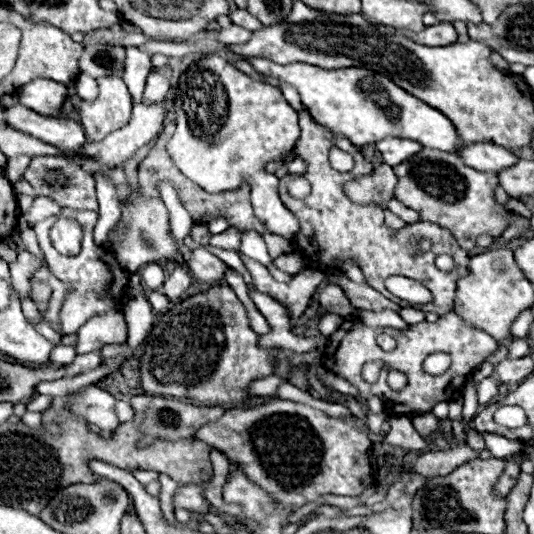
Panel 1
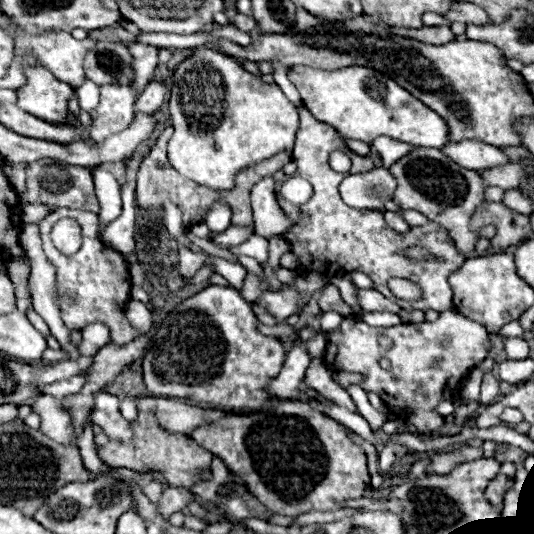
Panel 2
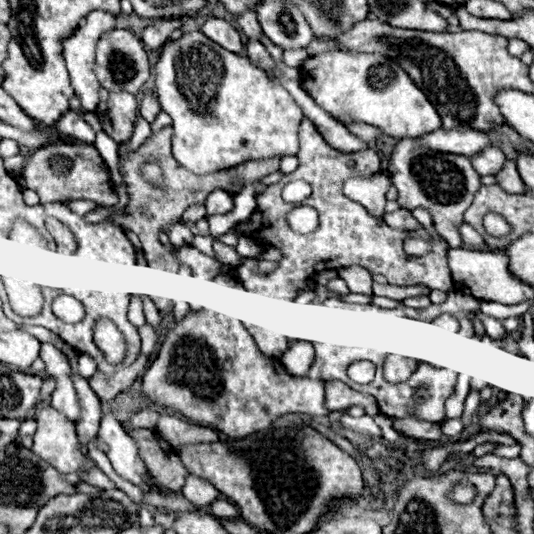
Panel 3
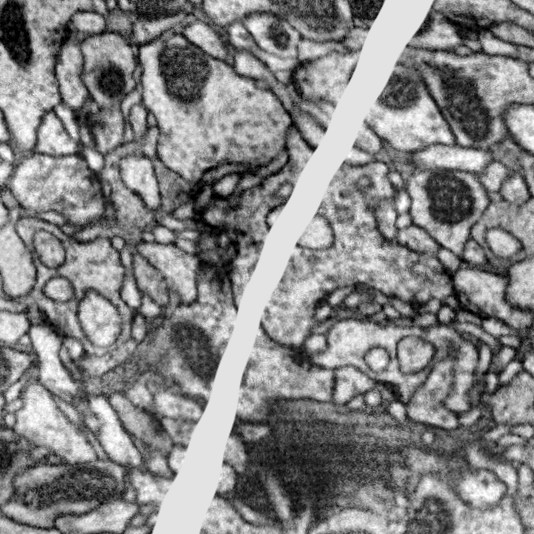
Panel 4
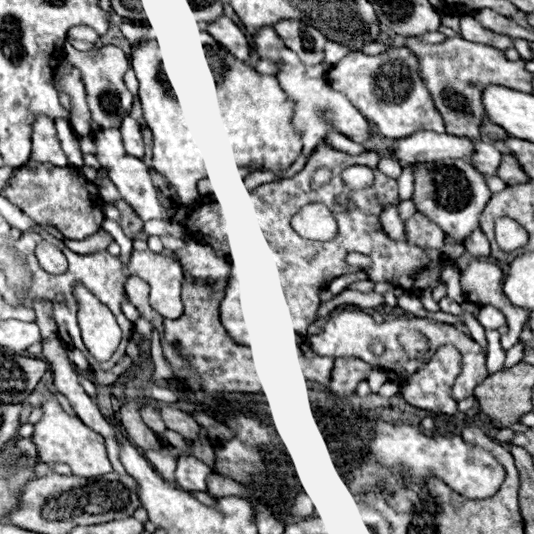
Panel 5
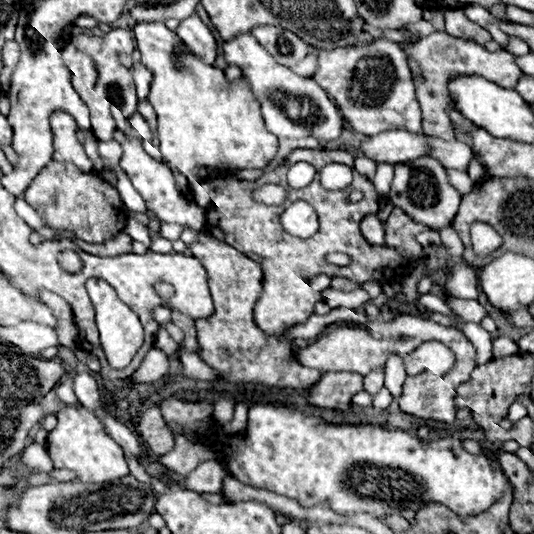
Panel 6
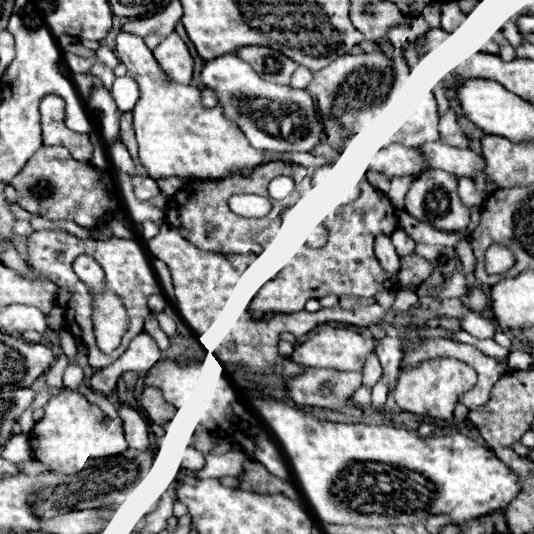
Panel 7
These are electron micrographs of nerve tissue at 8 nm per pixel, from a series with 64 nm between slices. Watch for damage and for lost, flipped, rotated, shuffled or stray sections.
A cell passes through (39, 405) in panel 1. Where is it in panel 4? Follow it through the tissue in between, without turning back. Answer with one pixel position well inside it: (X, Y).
(39, 419)

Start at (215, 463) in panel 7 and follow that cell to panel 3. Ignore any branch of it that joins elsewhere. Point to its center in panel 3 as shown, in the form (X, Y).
(201, 493)

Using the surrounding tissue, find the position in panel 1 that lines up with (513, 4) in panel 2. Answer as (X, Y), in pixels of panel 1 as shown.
(513, 4)

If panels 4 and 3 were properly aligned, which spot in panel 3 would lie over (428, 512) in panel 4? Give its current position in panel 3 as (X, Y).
(411, 518)

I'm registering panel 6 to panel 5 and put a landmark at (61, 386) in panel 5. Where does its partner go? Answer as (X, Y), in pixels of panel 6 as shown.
(76, 391)

